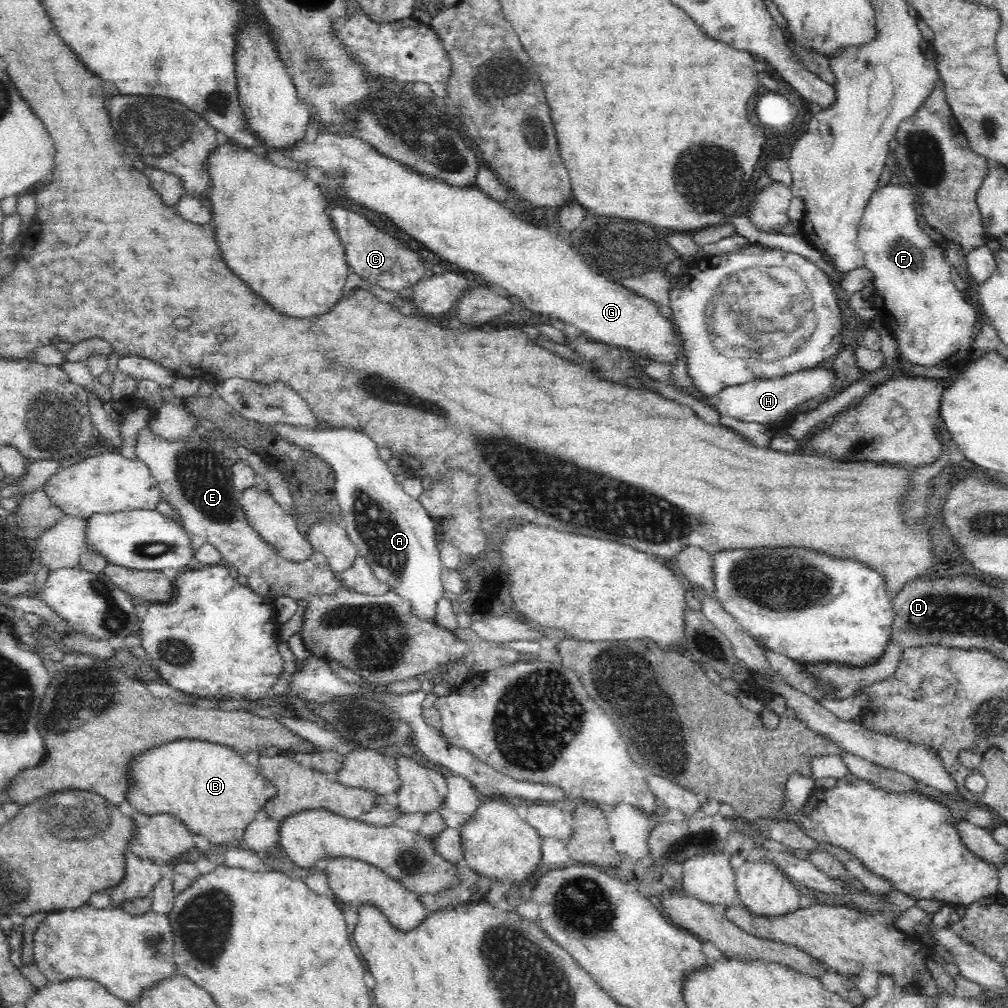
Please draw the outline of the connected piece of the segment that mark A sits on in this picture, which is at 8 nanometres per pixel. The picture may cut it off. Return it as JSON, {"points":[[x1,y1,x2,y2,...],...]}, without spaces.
{"points":[[265,424,268,429,283,439,295,445,315,452,327,462,335,472,335,495,341,510,342,523,347,529,349,539,357,546,359,555,363,556,372,567,376,578,387,584,389,588,406,599,412,607,413,613,421,620,436,620,436,604,444,596,443,582,441,581,441,556,439,553,438,538,436,538,436,524,439,523,428,514,424,505,408,495,396,482,395,474,390,470,387,462,378,455,379,446,363,432,350,428,336,426,322,426,308,428,307,426,292,426,291,424]]}

